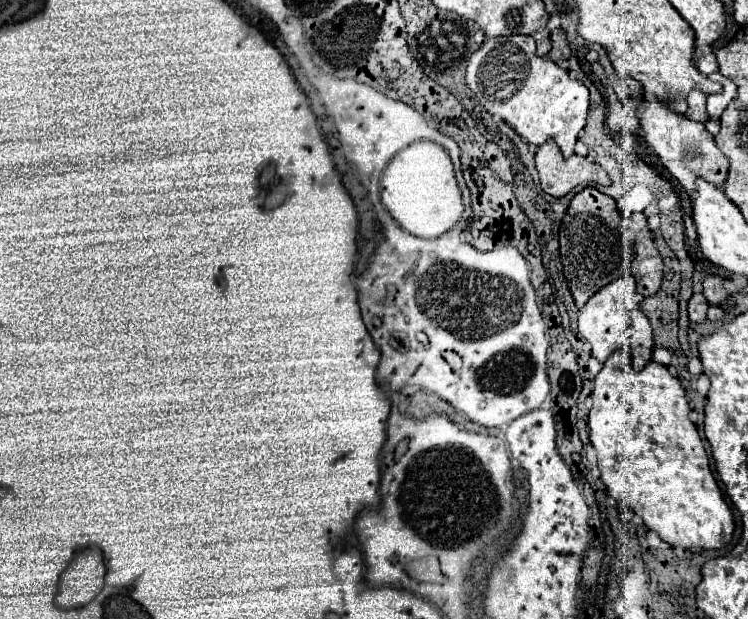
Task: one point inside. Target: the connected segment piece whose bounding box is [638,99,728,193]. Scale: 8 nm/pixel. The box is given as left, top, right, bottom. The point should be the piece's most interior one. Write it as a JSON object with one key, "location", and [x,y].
{"location":[686,149]}

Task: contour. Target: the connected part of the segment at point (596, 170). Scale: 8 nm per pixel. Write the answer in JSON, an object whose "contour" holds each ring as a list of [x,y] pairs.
{"contour":[[[548,139],[536,151],[536,169],[540,173],[542,189],[552,197],[564,197],[578,185],[610,185],[608,173],[586,157],[572,155],[564,159],[558,145]]]}

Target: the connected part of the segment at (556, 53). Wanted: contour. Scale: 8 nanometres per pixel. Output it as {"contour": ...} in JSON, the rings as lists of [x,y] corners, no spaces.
{"contour":[[[554,29],[552,31],[552,49],[550,49],[548,57],[558,65],[564,63],[570,57],[570,43],[566,39],[566,31],[564,29]]]}

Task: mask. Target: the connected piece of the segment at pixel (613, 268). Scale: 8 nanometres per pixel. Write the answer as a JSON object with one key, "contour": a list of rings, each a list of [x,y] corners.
{"contour":[[[594,187],[576,193],[560,225],[560,257],[564,277],[578,307],[582,307],[598,289],[622,273],[634,275],[640,295],[654,295],[662,283],[664,261],[654,247],[652,231],[648,229],[644,213],[622,217],[616,201]]]}

